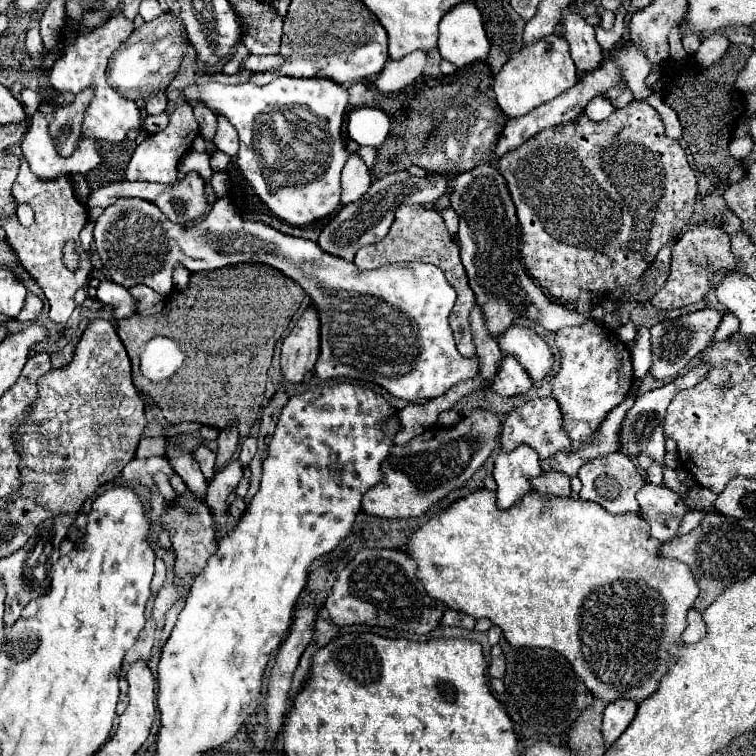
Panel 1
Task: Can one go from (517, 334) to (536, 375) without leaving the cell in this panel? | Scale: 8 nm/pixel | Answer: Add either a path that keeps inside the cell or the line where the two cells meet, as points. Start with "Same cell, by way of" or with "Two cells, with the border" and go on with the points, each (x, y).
Same cell, by way of (534, 354)

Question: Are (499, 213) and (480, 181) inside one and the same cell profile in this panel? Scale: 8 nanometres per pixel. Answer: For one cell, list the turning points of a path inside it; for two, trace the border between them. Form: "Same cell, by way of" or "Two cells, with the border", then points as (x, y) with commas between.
Same cell, by way of (484, 200)

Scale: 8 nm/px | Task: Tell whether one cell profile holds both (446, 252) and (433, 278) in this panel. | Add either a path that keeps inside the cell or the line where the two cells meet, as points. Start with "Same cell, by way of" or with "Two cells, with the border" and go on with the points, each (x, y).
Two cells, with the border (380, 267), (392, 265), (396, 262), (421, 262), (439, 267), (456, 293), (456, 301), (448, 318), (452, 330)

